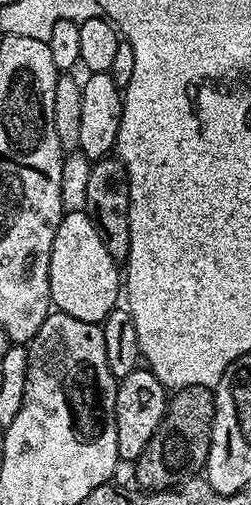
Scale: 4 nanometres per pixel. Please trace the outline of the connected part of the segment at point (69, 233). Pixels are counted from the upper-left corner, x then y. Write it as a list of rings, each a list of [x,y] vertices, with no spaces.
[[[85,211],[67,212],[62,217],[52,242],[50,259],[50,303],[80,322],[101,324],[120,300],[120,264],[108,254],[96,226],[86,217]]]

